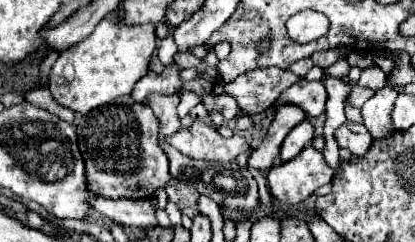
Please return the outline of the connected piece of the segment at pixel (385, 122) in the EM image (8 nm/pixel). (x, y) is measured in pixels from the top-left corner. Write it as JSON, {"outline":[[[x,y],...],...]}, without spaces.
{"outline":[[[386,87],[374,93],[372,99],[368,99],[362,105],[362,117],[364,117],[364,125],[370,129],[370,133],[374,133],[376,139],[390,135],[394,129],[388,129],[392,125],[392,105],[396,99],[396,91]]]}

